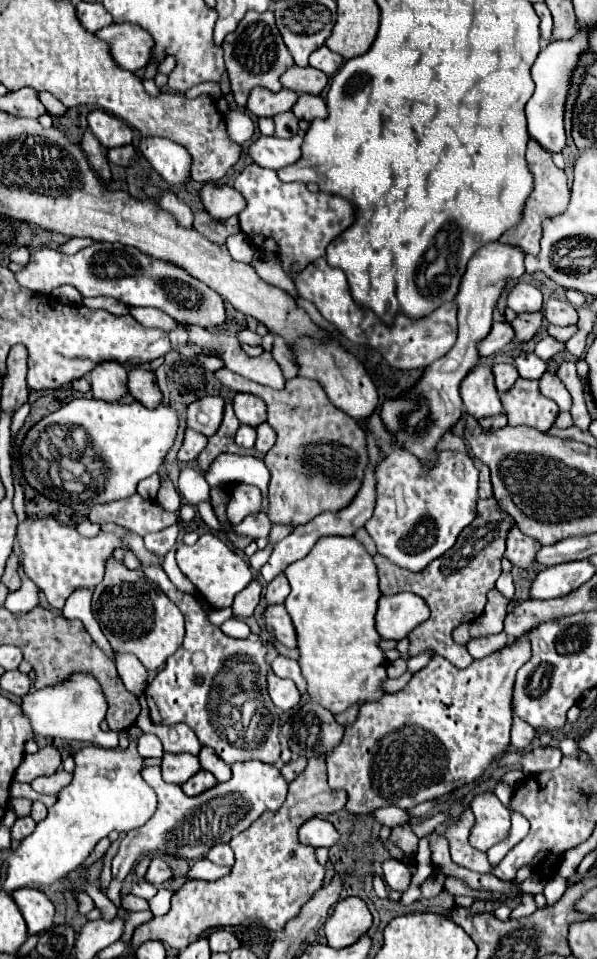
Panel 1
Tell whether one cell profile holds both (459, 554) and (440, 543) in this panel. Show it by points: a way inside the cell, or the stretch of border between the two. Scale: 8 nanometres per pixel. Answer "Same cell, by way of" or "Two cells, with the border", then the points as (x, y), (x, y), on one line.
Two cells, with the border (378, 553), (397, 564), (397, 566), (406, 568), (412, 573), (424, 572), (431, 562), (440, 558), (457, 543), (459, 534), (477, 517), (478, 499)

